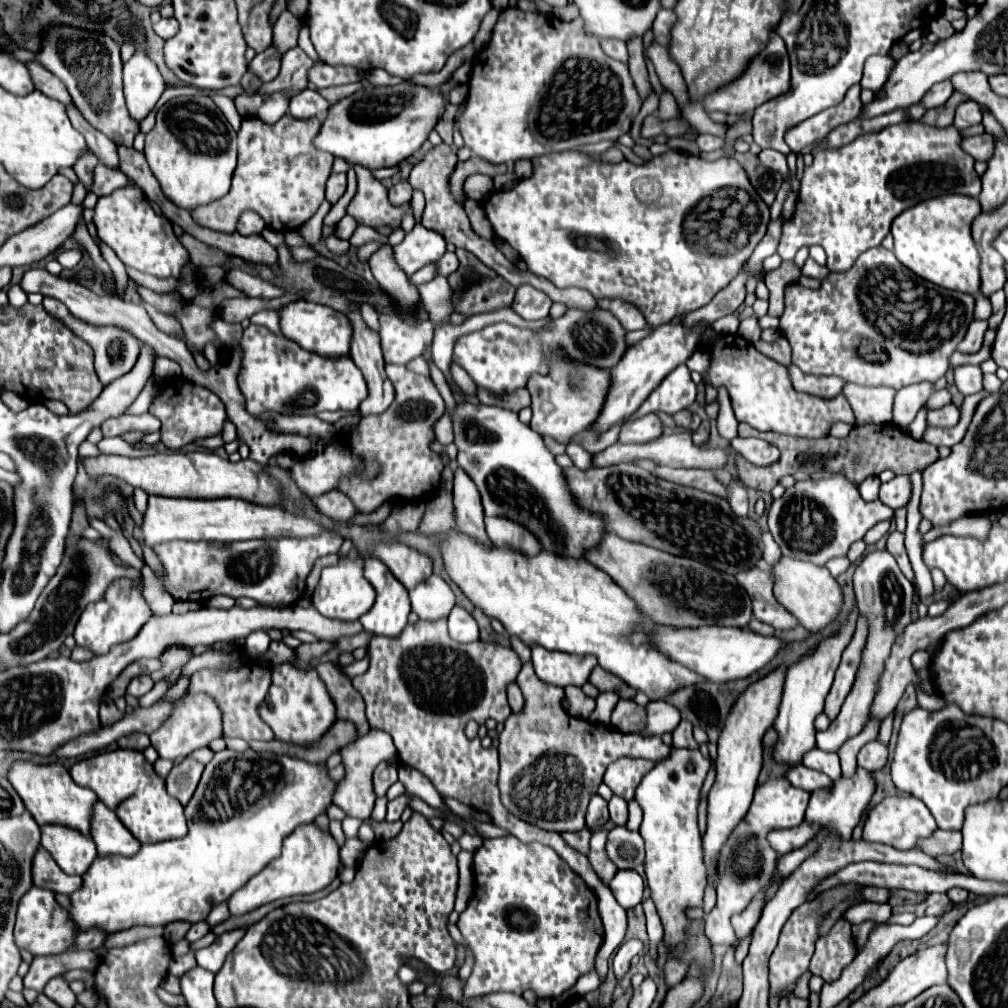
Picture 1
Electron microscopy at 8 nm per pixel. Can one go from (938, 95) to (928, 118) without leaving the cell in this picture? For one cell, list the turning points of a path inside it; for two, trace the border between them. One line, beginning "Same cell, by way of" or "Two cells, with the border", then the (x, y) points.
Two cells, with the border (925, 111), (930, 111), (932, 108), (939, 108), (940, 106), (943, 106), (950, 99), (950, 96), (952, 96), (952, 94), (955, 91)

